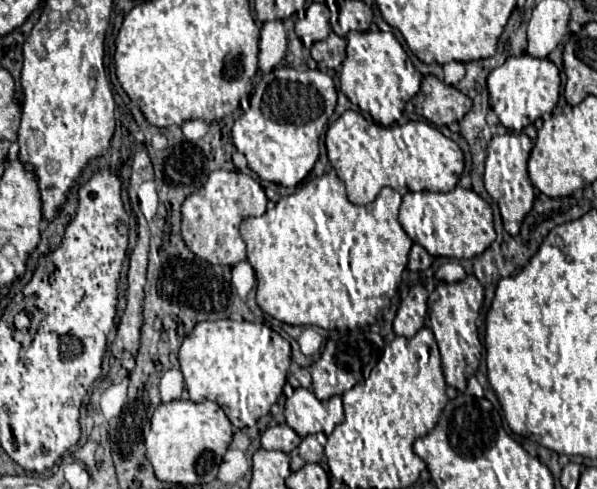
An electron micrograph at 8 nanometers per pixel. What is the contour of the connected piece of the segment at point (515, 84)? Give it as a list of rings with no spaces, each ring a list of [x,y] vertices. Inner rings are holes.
[[[530,54],[510,56],[502,66],[488,74],[490,106],[498,114],[502,126],[520,132],[524,126],[534,124],[536,118],[554,110],[560,98],[560,72],[548,58],[530,58]]]

